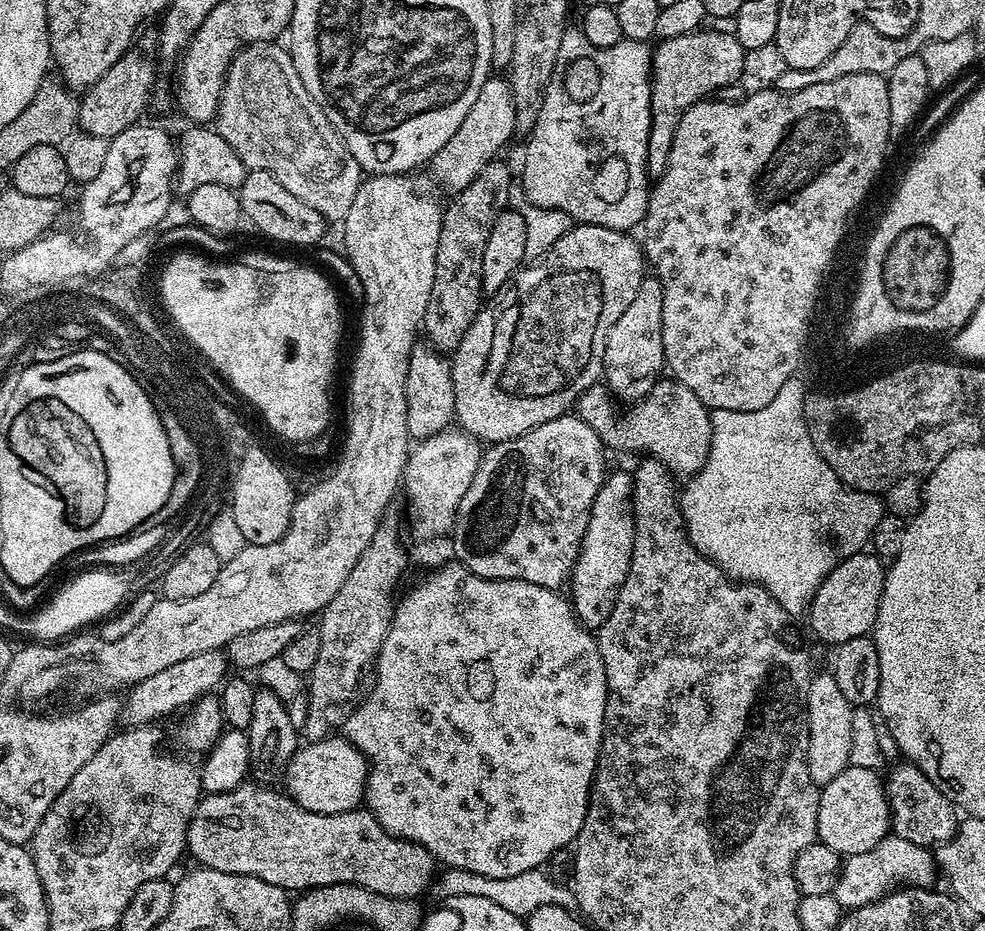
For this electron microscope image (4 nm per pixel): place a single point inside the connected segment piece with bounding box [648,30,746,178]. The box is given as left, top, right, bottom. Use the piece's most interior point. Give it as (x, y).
(685, 69)

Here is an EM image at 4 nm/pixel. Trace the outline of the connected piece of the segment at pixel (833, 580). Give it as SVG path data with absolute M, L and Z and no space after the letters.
M861 550L852 556L837 559L830 574L826 574L822 586L818 586L814 594L806 617L813 634L824 644L839 646L850 642L850 638L869 635L876 627L886 564L868 551Z

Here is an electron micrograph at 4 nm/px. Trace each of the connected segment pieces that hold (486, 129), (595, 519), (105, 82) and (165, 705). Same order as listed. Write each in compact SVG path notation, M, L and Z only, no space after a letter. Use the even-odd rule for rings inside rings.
M489 75L482 90L478 90L478 98L474 102L474 106L470 106L470 114L466 114L466 118L462 118L462 126L458 126L458 130L454 130L453 136L450 137L450 142L446 142L446 146L442 146L442 150L438 150L438 154L434 154L430 168L436 171L435 179L441 185L444 183L449 188L449 193L461 192L466 186L470 186L470 182L474 182L476 175L491 160L497 159L501 155L500 147L512 135L517 135L517 132L511 86L508 85L508 81L503 75Z
M628 470L609 471L594 500L586 534L570 577L572 610L576 619L589 630L600 629L606 618L610 618L610 610L614 610L614 602L630 570L635 525L636 519L632 516L632 473Z
M155 31L148 32L139 37L139 46L129 48L98 82L94 82L79 97L80 119L78 121L79 131L86 134L98 134L98 138L113 140L122 130L126 130L131 124L141 123L144 111L148 108L148 99L152 96L152 87L156 84L156 64L154 57L158 52L158 36ZM152 56L153 60L152 61Z
M206 650L202 654L190 654L174 666L166 666L159 674L142 678L142 682L131 685L122 700L122 720L125 725L156 724L171 712L179 713L200 700L201 697L215 693L229 675L230 665L227 655L220 650Z

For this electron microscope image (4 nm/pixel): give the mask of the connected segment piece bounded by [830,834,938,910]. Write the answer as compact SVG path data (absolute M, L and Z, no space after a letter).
M889 834L874 846L874 850L854 854L841 863L840 876L830 895L840 903L841 909L851 910L881 900L885 894L901 886L932 888L935 880L938 880L938 869L933 853L922 846L914 846L914 842L906 842L906 838Z

